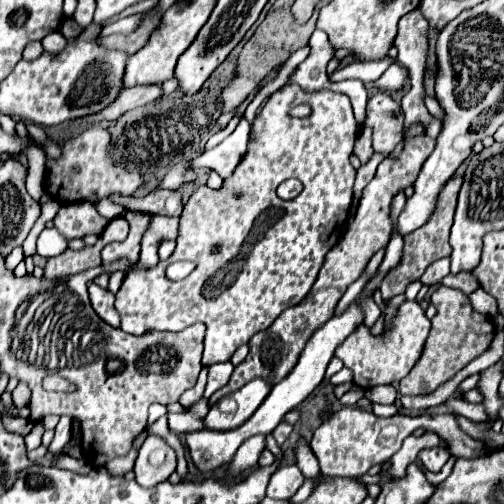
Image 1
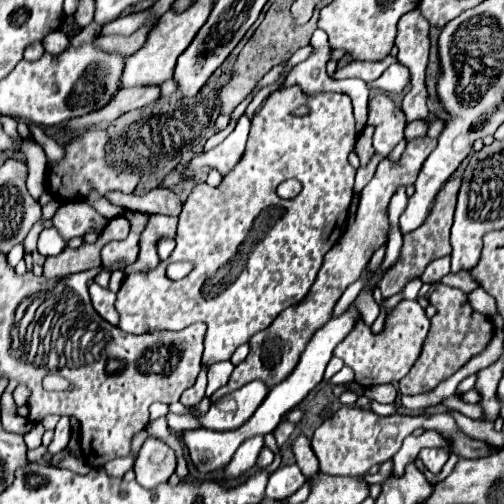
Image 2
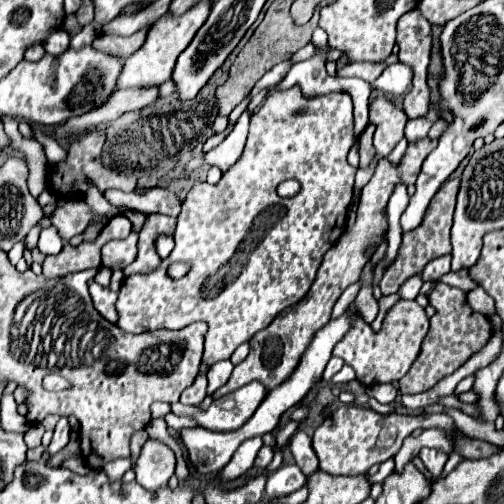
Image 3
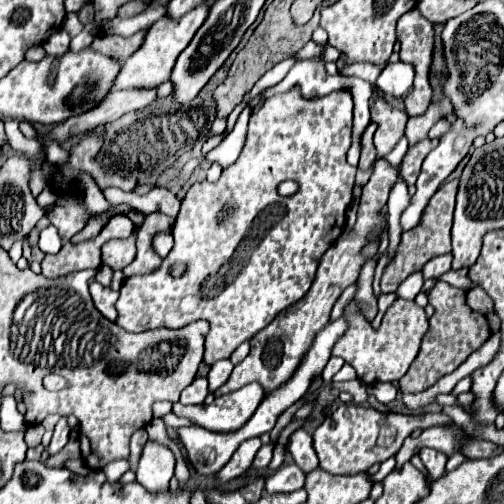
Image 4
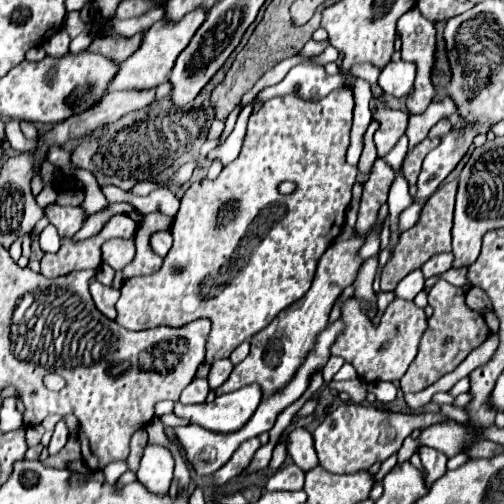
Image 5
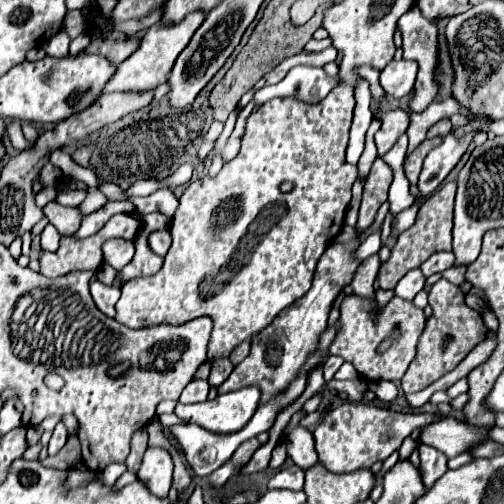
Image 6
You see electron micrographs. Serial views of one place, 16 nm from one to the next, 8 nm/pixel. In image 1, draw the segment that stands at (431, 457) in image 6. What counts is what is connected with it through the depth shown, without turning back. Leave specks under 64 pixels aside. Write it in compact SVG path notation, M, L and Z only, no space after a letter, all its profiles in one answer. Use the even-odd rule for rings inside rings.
M438 446L438 448L426 448L426 450L422 450L420 454L418 454L418 458L420 458L420 462L424 464L424 468L426 470L430 470L430 472L440 472L440 468L448 462L448 458L450 458L450 452L442 446Z

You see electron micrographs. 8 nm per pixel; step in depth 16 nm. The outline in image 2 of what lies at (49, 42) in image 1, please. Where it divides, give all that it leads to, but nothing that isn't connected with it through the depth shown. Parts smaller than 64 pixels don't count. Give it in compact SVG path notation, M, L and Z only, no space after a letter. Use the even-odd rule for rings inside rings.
M56 30L56 32L48 34L48 36L42 40L42 46L44 46L46 52L50 52L50 54L56 56L56 54L60 54L60 52L68 46L68 36L66 36L64 32Z

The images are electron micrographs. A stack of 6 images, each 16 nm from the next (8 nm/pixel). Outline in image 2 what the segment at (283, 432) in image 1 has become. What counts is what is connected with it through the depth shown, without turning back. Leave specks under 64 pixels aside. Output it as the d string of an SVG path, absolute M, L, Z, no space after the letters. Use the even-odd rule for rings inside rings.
M290 422L280 423L273 431L273 435L279 447L281 447L290 437L295 429L296 424Z

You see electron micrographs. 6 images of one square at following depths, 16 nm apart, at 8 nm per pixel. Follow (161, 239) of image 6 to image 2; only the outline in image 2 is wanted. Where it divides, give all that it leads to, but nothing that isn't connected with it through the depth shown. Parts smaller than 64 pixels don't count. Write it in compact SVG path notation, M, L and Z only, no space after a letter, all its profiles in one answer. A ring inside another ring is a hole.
M161 238L157 245L157 252L161 260L167 259L175 248L175 241L169 238Z

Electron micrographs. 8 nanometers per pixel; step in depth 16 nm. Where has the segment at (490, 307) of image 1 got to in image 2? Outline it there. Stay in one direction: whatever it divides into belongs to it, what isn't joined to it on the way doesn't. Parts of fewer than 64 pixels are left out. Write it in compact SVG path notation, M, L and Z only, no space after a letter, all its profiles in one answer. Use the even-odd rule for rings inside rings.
M476 288L470 296L468 296L472 308L476 312L482 312L486 316L494 316L496 314L496 300L492 300L490 294L486 294L482 288Z

